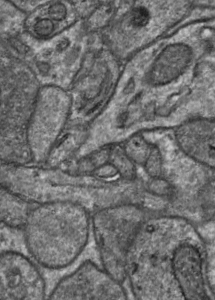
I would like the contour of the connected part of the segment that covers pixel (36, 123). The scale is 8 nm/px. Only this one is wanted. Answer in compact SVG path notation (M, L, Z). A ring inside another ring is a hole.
M56 86L39 88L27 128L27 140L34 165L44 165L46 162L59 134L66 127L70 106L69 91Z

